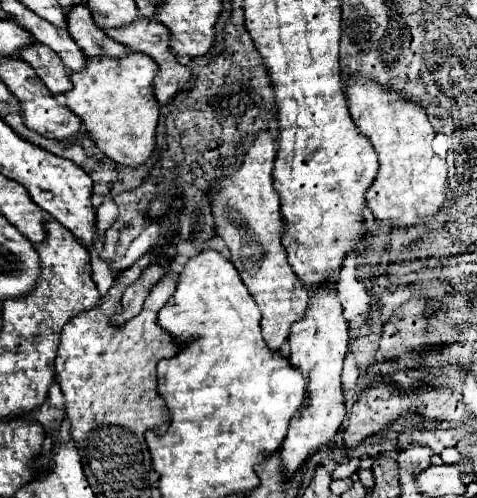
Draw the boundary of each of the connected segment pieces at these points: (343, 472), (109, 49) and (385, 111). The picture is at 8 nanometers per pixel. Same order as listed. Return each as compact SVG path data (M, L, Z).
M352 458L346 464L339 465L332 473L332 479L346 479L360 466L360 458Z
M76 6L72 12L66 12L66 24L68 24L68 34L72 40L82 48L86 56L124 56L128 52L126 46L118 44L102 28L98 28L92 20L92 14L86 6Z
M372 78L346 80L346 98L350 114L364 136L374 144L378 154L378 174L368 188L366 202L378 222L412 226L416 218L432 216L442 210L446 200L446 160L434 154L434 130L428 122L426 108L406 96L380 86Z

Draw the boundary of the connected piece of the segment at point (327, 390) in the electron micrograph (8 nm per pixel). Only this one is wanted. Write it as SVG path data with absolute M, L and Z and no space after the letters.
M328 282L312 292L312 300L308 302L304 318L300 318L290 328L288 344L290 344L290 362L294 368L302 372L306 380L306 402L300 406L300 412L292 416L288 434L280 448L284 474L292 476L302 468L304 460L310 454L314 454L326 444L332 444L346 414L340 374L348 350L348 322L344 320L338 292L336 288L330 288Z

